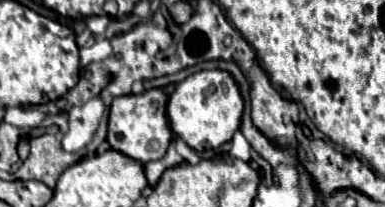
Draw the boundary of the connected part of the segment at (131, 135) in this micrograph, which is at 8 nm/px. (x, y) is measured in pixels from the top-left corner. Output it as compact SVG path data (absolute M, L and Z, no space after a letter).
M152 88L144 94L130 94L116 98L110 106L108 134L106 134L110 148L140 164L162 158L172 140L172 130L166 118L166 102L168 96L162 92L162 88Z

